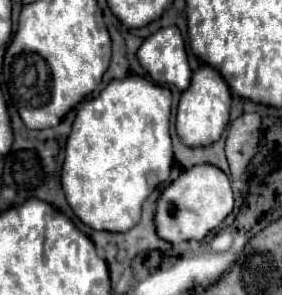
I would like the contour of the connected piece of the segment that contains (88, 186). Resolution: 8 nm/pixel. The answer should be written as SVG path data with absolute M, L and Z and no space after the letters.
M126 76L112 80L98 98L78 106L66 144L62 188L84 224L106 232L128 232L138 224L144 200L170 176L174 164L170 104L168 88L140 76Z

